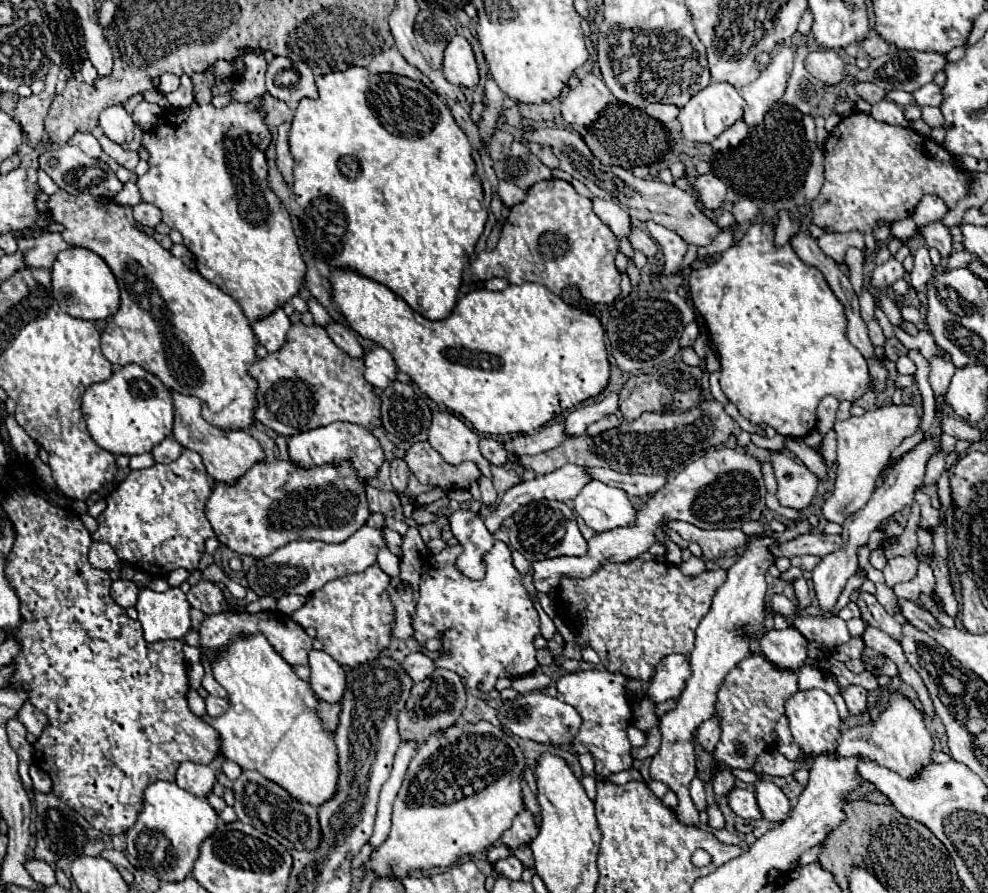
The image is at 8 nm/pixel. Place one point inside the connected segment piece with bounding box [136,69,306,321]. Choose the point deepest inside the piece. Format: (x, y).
(208, 164)

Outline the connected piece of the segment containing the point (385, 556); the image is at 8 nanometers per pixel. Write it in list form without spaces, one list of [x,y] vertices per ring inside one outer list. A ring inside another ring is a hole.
[[[386,547],[378,551],[378,565],[390,577],[394,577],[394,575],[400,573],[400,557],[396,557],[394,553],[390,553]]]

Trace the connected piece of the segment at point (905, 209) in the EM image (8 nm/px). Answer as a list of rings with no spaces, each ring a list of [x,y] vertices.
[[[864,113],[842,119],[830,137],[824,143],[824,185],[820,195],[812,201],[814,223],[820,227],[828,227],[828,231],[848,233],[848,231],[864,231],[866,233],[866,253],[876,247],[876,239],[872,235],[872,227],[878,221],[894,223],[912,215],[914,207],[926,193],[934,193],[946,201],[950,209],[954,209],[956,201],[966,195],[966,175],[956,169],[958,163],[954,155],[950,155],[942,145],[934,143],[928,137],[922,137],[910,129],[894,127],[882,121],[876,121]]]

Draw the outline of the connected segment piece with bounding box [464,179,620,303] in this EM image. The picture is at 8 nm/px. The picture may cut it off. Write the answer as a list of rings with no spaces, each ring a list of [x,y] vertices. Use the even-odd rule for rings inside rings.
[[[548,179],[532,185],[522,203],[510,209],[510,215],[502,227],[500,241],[496,249],[482,251],[476,261],[464,273],[466,283],[488,281],[494,277],[504,277],[514,285],[522,283],[542,283],[544,287],[560,293],[568,285],[576,285],[584,299],[592,303],[612,303],[620,295],[620,273],[614,265],[614,255],[618,253],[618,243],[614,233],[596,217],[592,211],[592,201],[576,193],[576,189],[560,179]]]

